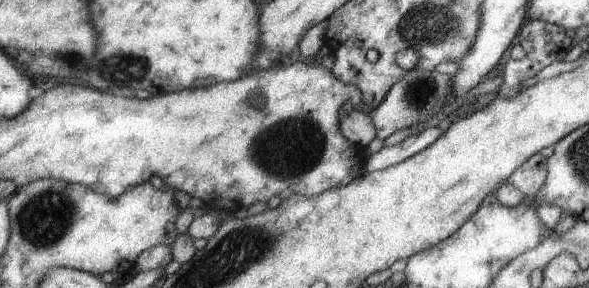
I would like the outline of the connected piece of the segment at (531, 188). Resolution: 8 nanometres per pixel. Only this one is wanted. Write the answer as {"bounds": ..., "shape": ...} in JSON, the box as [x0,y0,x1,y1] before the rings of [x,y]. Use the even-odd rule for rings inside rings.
{"bounds":[507,153,547,200],"shape":[[[541,153],[533,154],[522,166],[508,177],[507,182],[514,184],[523,192],[527,200],[534,198],[536,192],[542,188],[547,178],[547,158]]]}

